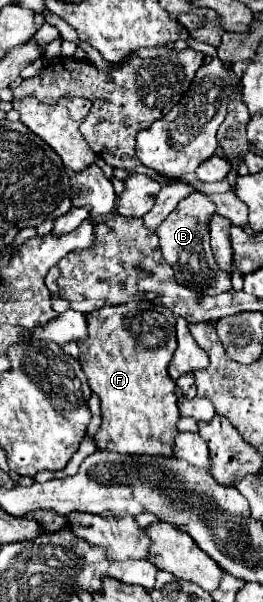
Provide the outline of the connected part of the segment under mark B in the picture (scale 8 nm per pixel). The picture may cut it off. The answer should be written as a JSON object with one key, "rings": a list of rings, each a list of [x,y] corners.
{"rings":[[[193,192],[159,224],[157,236],[161,244],[163,258],[175,270],[175,280],[183,286],[191,286],[193,290],[201,290],[203,294],[221,294],[231,290],[231,280],[225,270],[219,270],[209,246],[209,216],[215,214],[215,204],[207,200],[205,194]]]}

